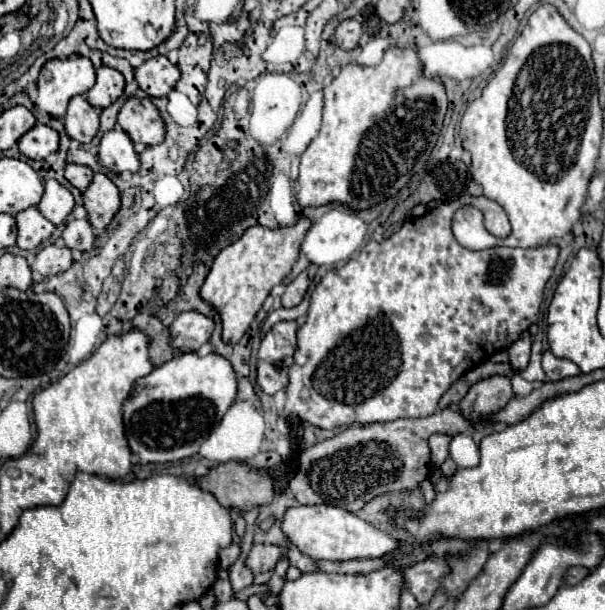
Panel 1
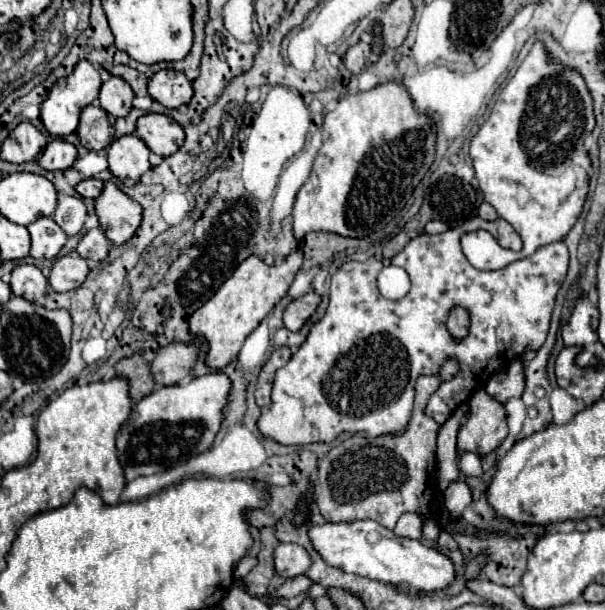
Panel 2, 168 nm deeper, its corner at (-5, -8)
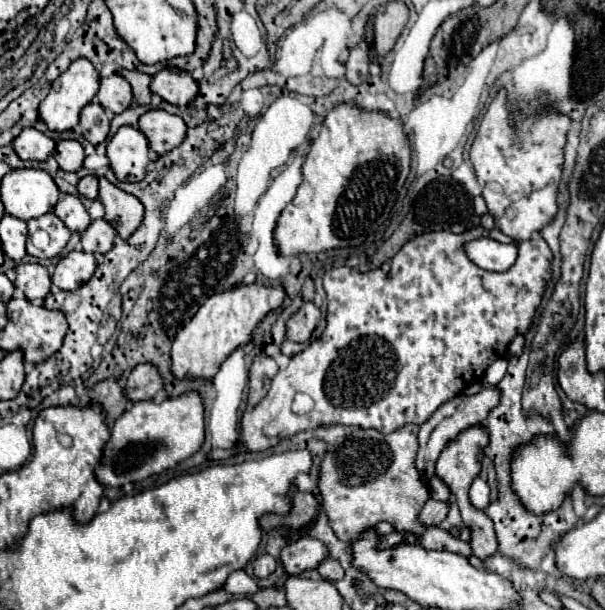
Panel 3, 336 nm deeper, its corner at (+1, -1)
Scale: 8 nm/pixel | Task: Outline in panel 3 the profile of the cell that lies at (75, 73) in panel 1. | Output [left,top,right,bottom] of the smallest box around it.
[40,59,100,131]

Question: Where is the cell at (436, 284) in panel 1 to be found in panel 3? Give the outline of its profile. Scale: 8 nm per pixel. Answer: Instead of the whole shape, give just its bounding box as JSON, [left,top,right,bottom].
[208,227,552,461]

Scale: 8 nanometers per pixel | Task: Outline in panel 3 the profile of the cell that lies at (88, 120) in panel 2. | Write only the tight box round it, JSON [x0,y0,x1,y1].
[80,101,112,145]

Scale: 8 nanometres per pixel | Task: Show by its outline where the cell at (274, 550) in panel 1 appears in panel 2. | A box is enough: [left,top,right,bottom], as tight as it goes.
[274,544,310,578]

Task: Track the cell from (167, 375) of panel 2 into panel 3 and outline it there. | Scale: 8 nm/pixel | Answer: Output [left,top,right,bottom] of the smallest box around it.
[124,365,162,403]

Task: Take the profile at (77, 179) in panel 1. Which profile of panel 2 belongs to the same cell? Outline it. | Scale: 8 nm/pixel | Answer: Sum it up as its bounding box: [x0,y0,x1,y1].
[74,178,104,200]

